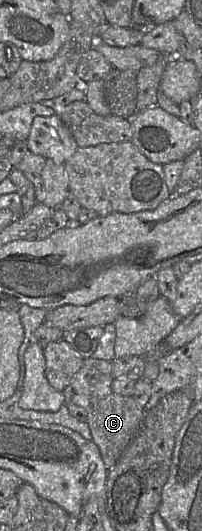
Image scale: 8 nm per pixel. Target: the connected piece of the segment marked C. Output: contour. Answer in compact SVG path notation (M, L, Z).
M93 357L84 359L82 367L63 391L65 405L78 405L86 410L86 422L93 442L98 446L108 471L116 464L122 452L138 432L145 415L145 408L140 407L133 397L121 396L113 392L112 368L112 361Z

